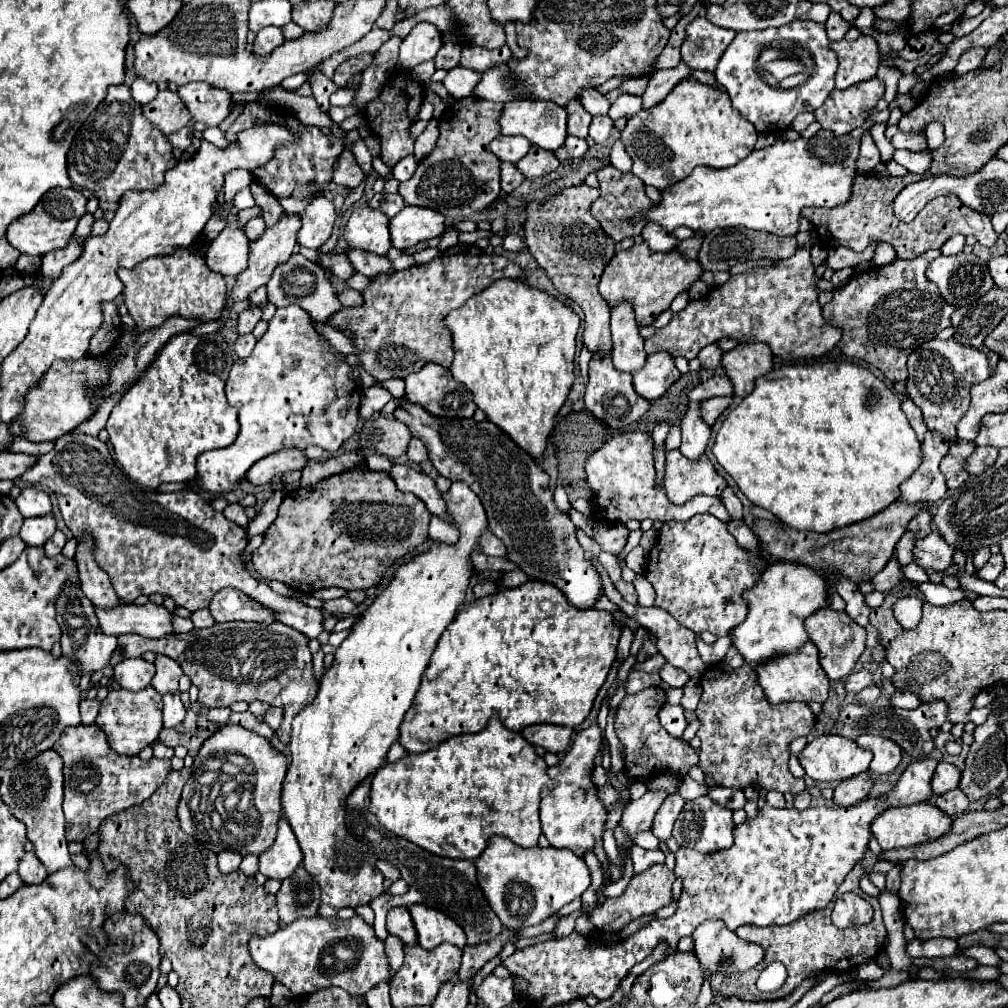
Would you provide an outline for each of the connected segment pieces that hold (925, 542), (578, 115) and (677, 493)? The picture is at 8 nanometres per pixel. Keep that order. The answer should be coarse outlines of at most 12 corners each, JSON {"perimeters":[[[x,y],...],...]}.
{"perimeters":[[[932,531],[916,541],[914,563],[944,571],[954,549]],[[570,101],[568,135],[588,137],[590,115],[580,101]],[[666,455],[666,497],[684,505],[718,495],[726,481],[710,459]]]}

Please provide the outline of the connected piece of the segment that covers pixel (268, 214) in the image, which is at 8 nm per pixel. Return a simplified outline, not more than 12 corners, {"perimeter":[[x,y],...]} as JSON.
{"perimeter":[[252,181],[256,205],[262,207],[266,225],[274,225],[286,215],[270,191]]}

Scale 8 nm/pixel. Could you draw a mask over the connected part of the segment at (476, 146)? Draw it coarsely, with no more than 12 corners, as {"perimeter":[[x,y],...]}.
{"perimeter":[[454,99],[404,203],[470,219],[500,193],[502,103]]}

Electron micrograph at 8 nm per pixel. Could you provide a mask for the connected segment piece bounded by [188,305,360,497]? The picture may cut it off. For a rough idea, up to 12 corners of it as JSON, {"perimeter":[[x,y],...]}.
{"perimeter":[[300,305],[226,381],[236,441],[188,487],[228,495],[284,447],[354,435],[360,387]]}

